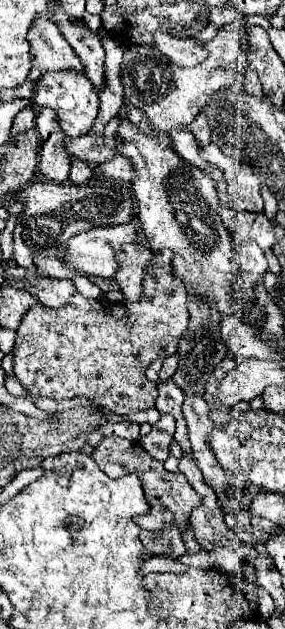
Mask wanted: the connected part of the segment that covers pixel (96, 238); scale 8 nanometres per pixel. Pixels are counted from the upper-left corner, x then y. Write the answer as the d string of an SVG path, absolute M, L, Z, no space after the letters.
M130 224L92 228L68 240L64 262L86 274L114 278L118 272L118 252L124 244L140 242L138 232Z

